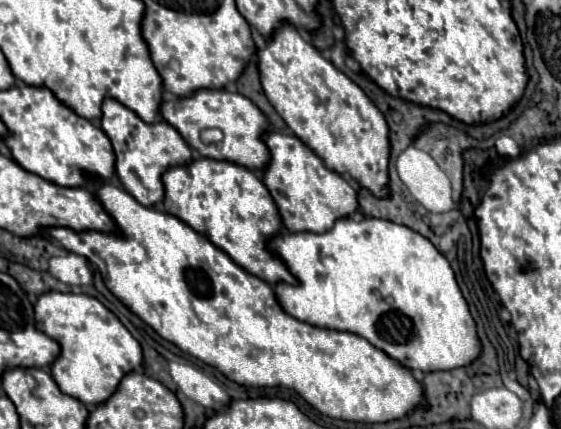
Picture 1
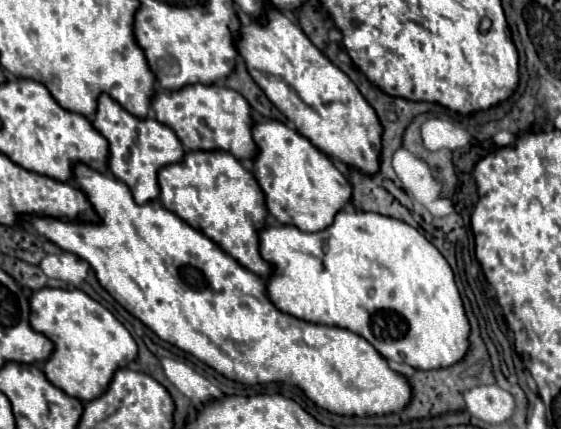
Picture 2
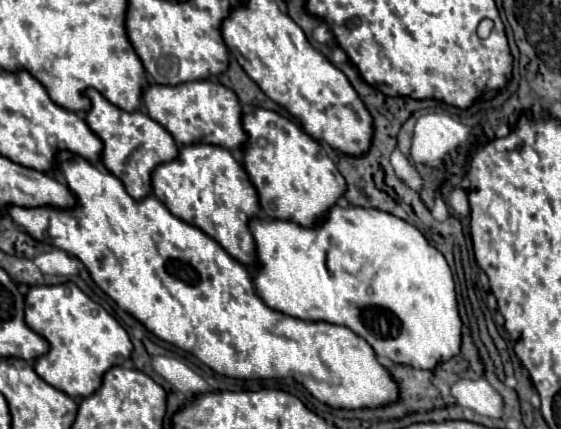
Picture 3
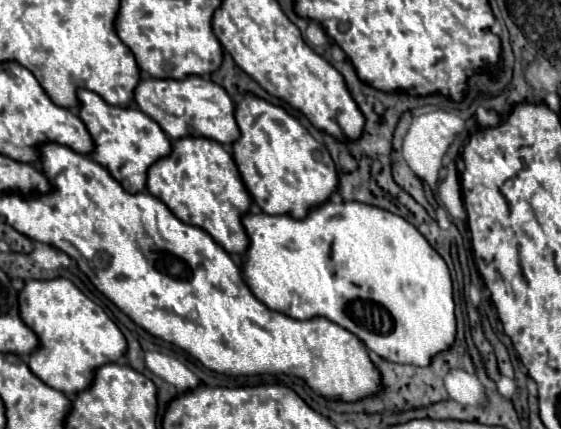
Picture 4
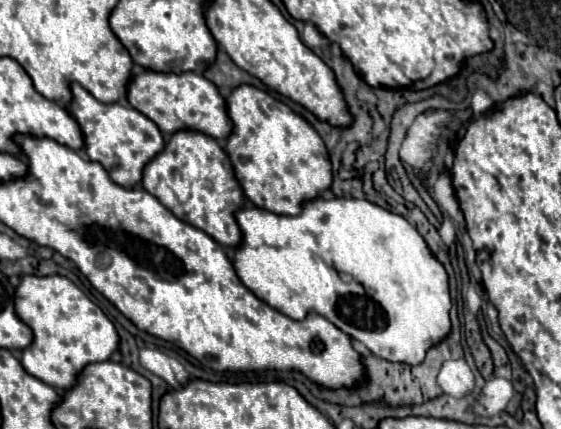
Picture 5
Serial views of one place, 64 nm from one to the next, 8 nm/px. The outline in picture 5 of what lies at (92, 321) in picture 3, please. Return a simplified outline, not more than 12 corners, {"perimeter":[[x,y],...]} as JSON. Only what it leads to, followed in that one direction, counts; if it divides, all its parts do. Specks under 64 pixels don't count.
{"perimeter":[[64,276],[14,292],[20,362],[68,390],[118,348],[106,314]]}

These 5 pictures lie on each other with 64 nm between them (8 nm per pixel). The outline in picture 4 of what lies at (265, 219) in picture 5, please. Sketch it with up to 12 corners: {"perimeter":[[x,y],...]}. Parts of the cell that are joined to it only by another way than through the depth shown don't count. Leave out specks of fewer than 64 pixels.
{"perimeter":[[246,212],[242,276],[380,358],[454,342],[448,266],[404,218]]}

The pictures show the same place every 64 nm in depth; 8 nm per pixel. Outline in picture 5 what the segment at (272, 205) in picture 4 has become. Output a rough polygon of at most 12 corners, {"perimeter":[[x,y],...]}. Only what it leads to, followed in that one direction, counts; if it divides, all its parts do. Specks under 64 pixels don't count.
{"perimeter":[[256,86],[226,96],[244,196],[296,216],[330,188],[318,132]]}

